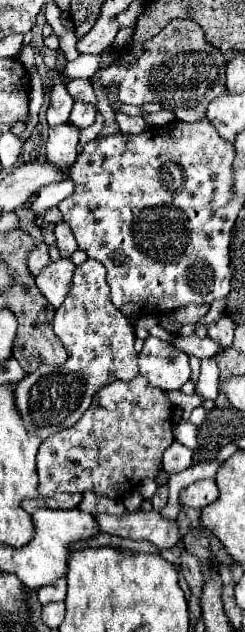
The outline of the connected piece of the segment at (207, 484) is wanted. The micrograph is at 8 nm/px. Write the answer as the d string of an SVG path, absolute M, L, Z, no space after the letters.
M201 479L201 481L195 481L181 491L179 503L185 509L189 509L189 507L203 509L205 505L213 503L217 499L217 495L219 495L219 491L217 491L215 479Z

